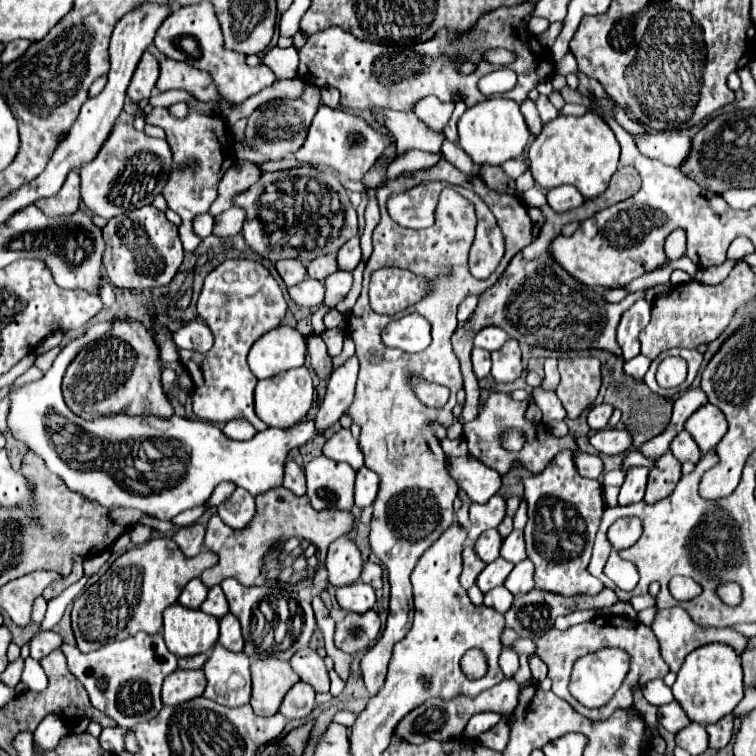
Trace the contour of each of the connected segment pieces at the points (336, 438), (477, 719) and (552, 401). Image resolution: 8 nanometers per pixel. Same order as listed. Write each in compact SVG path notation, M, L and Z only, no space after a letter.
M340 429L338 433L334 433L324 445L324 455L332 461L344 461L352 469L364 465L364 455L358 447L358 441L352 437L350 429Z
M478 713L478 715L474 715L474 717L468 721L468 725L466 725L466 729L464 729L464 735L468 735L468 737L478 737L480 733L492 729L500 719L502 719L502 717L498 717L496 713Z
M538 387L538 389L532 391L532 395L536 397L536 405L540 407L542 417L544 417L546 421L552 419L552 417L566 417L566 411L564 411L564 407L562 407L562 403L558 401L558 397L556 397L554 391L548 391L548 389Z

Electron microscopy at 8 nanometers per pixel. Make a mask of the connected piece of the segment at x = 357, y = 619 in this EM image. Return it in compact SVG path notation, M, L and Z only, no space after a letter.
M376 611L366 613L346 613L344 621L336 623L334 643L344 653L358 653L374 645L380 633L380 619Z

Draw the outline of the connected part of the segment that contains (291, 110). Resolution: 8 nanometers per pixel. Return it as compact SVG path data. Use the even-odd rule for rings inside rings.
M306 85L308 91L302 95L302 99L296 101L268 101L262 107L258 107L250 117L244 131L244 139L236 143L236 159L262 165L266 161L278 161L292 153L296 153L304 141L308 127L320 107L320 89Z

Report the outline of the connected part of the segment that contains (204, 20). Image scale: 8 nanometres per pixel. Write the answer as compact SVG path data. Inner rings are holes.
M206 1L198 3L198 5L178 7L176 11L172 11L160 25L154 45L158 47L160 53L164 53L176 61L186 61L202 71L212 73L220 95L232 103L242 103L244 99L252 97L254 93L262 91L264 87L270 87L276 81L276 75L272 73L270 67L266 67L266 65L248 67L244 63L244 55L226 51L222 47L222 31L220 31L216 13L214 13L214 5L206 3Z

